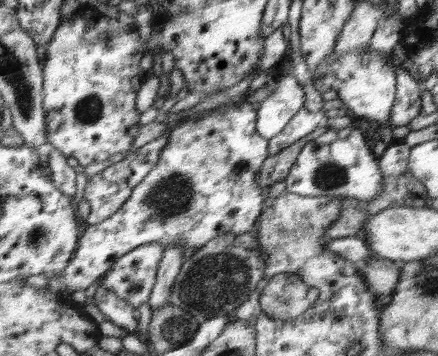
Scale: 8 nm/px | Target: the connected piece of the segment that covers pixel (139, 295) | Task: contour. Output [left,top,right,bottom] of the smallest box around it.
[95,243,164,308]

